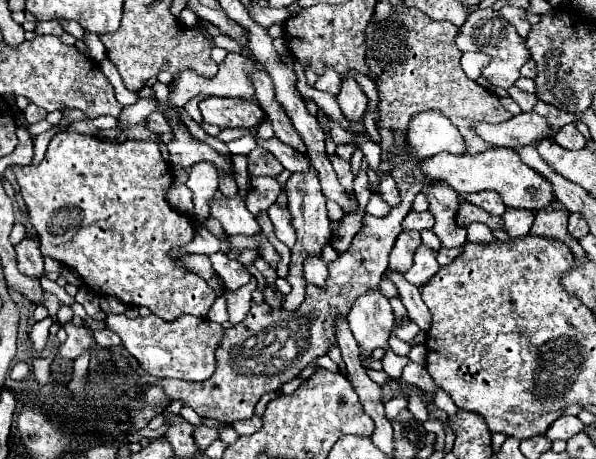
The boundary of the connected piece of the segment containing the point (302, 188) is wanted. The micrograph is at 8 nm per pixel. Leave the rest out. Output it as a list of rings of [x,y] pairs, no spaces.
[[[310,168],[310,172],[306,172],[306,174],[292,174],[284,186],[286,186],[284,190],[288,194],[288,210],[290,210],[290,216],[292,216],[292,228],[296,230],[298,240],[292,248],[290,274],[286,278],[292,286],[292,292],[286,296],[282,308],[294,310],[302,304],[304,288],[306,288],[306,280],[302,278],[302,258],[306,258],[306,254],[320,254],[322,246],[330,238],[330,228],[328,228],[330,220],[328,220],[328,214],[326,214],[326,198],[320,190],[320,182],[318,182],[318,176],[314,174],[314,168]]]

